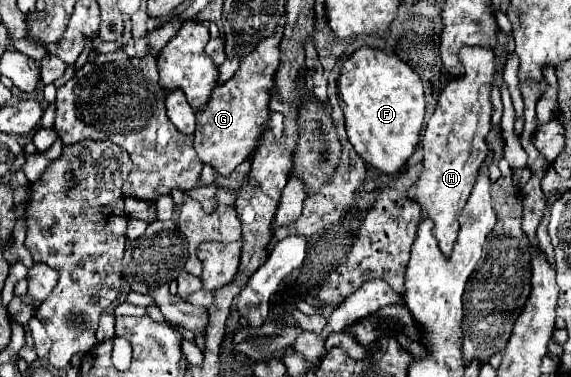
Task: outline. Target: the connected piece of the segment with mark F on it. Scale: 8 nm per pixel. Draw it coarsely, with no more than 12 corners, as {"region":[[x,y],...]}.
{"region":[[363,44],[337,86],[347,136],[397,172],[419,144],[425,94],[395,54]]}

